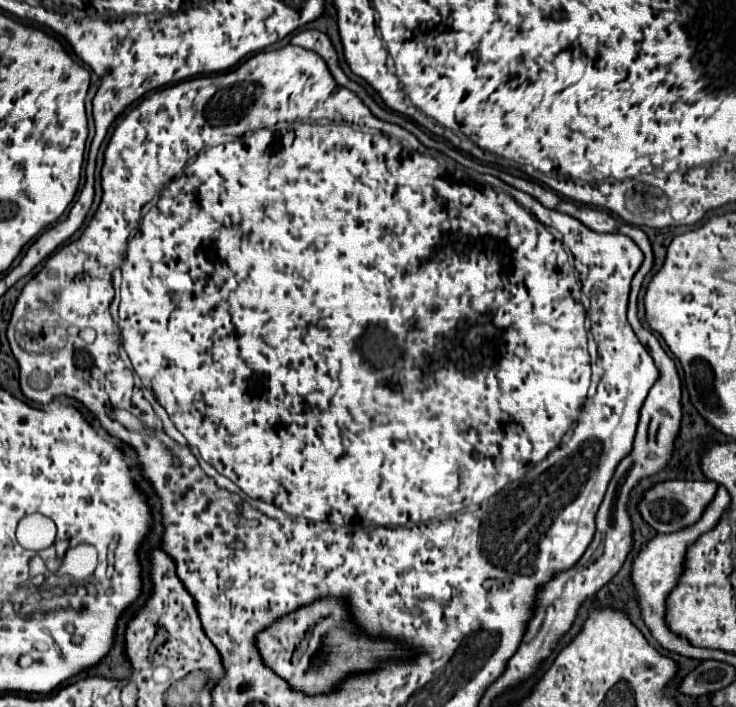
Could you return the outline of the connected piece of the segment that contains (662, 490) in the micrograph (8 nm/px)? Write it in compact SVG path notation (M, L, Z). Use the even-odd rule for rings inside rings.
M665 480L643 492L643 496L637 504L637 510L643 516L643 520L657 532L661 532L661 534L677 532L699 520L699 516L707 508L707 502L711 502L711 498L715 496L715 490L717 490L717 484L709 482L709 480L705 480L705 482Z

